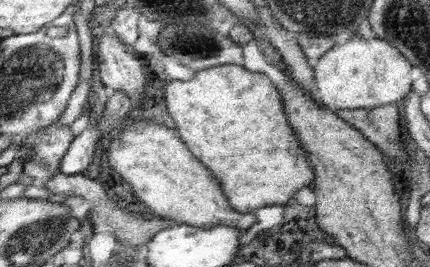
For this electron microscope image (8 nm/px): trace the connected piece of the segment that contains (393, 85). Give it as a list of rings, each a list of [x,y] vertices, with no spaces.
[[[355,36],[318,60],[314,68],[317,99],[326,108],[350,111],[400,104],[412,92],[411,65],[408,57],[387,40],[365,40]]]

